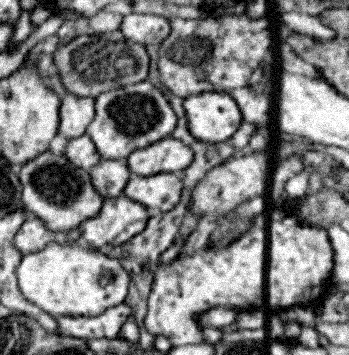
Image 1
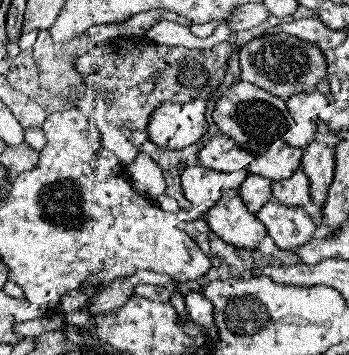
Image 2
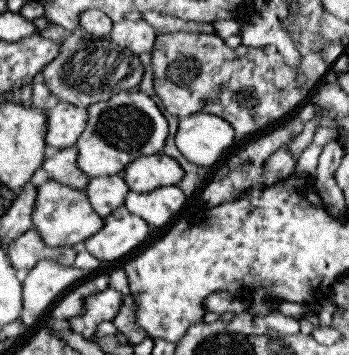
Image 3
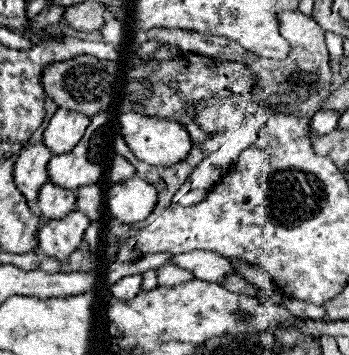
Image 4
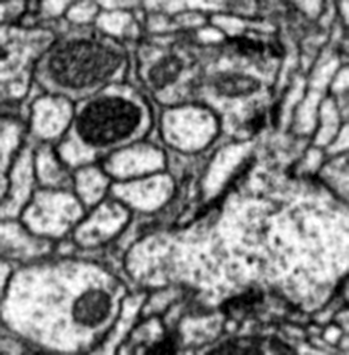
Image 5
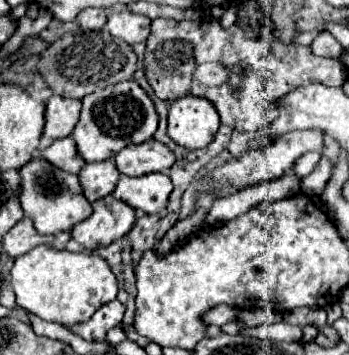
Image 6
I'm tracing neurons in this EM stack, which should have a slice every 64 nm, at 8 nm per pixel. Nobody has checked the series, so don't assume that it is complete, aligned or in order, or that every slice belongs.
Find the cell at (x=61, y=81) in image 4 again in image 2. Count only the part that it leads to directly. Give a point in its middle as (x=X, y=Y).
(x=281, y=65)

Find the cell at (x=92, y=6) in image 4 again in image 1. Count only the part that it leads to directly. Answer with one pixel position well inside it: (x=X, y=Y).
(x=106, y=21)

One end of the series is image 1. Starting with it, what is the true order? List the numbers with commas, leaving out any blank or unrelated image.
1, 6, 3, 5, 2, 4

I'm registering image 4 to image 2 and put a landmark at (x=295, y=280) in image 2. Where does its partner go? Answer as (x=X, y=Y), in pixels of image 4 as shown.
(x=55, y=286)

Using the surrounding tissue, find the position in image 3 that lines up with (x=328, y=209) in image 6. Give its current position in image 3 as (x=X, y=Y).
(x=318, y=196)

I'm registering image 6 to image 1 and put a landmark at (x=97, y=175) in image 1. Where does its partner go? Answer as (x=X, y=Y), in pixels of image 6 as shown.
(x=86, y=175)

